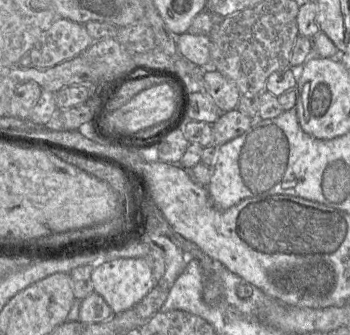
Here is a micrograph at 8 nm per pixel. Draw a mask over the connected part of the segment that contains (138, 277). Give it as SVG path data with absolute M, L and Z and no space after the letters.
M119 258L105 262L91 273L94 292L110 306L114 314L132 308L154 287L152 271L144 258Z

